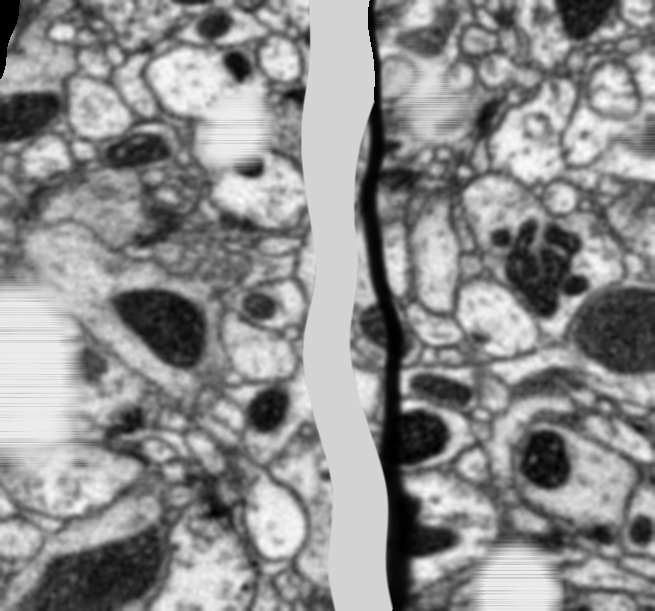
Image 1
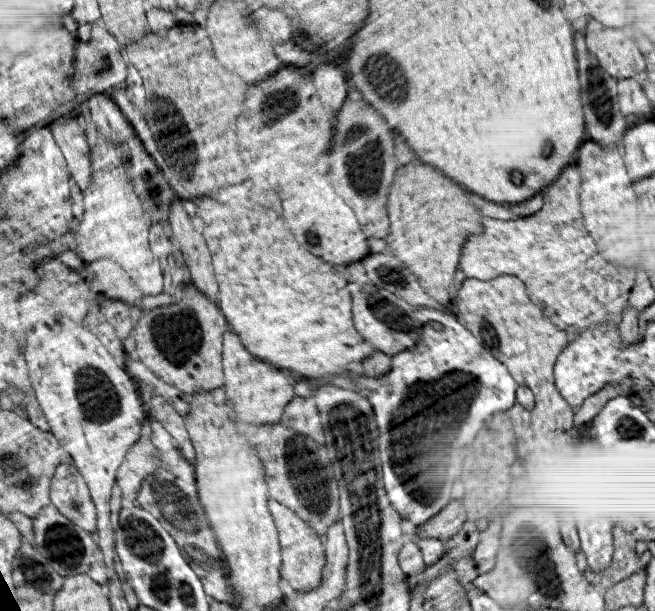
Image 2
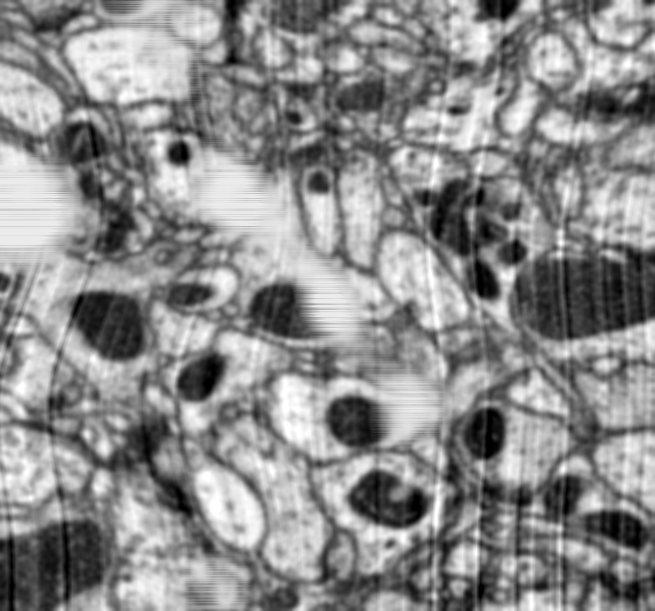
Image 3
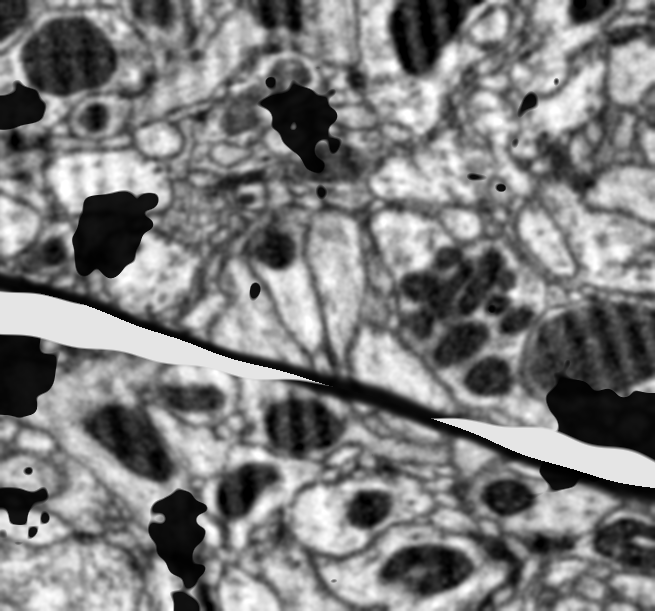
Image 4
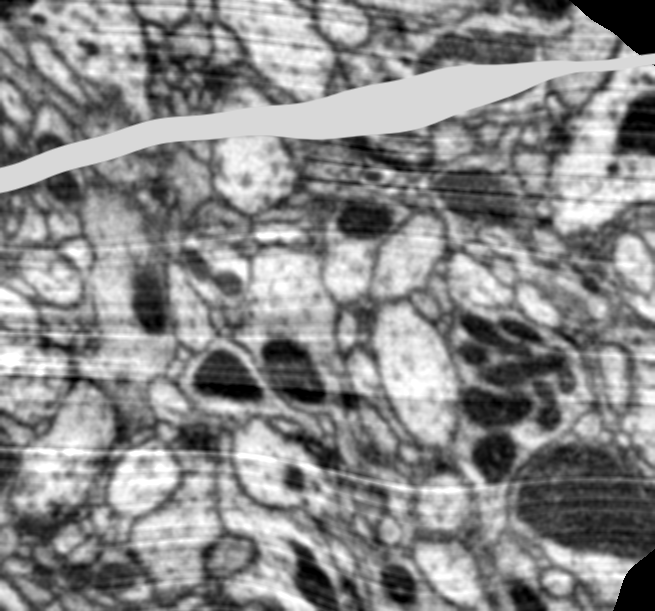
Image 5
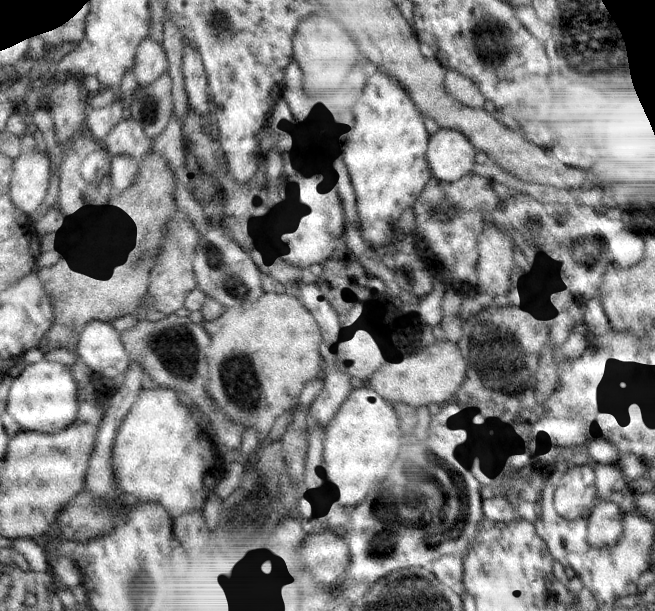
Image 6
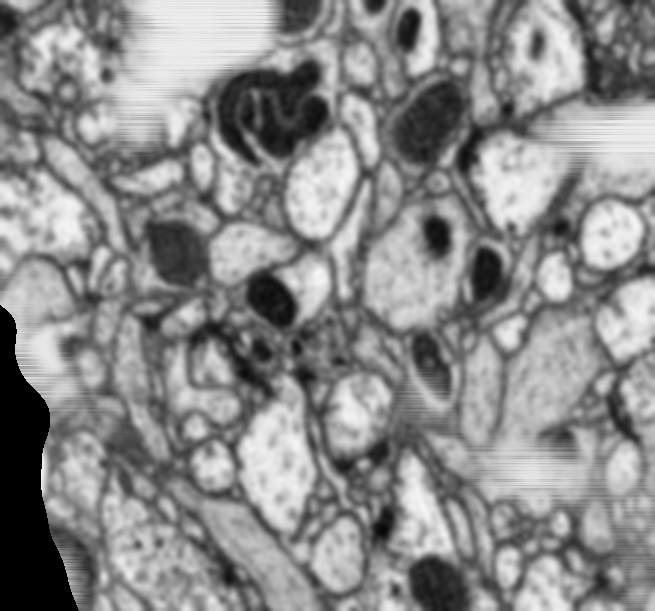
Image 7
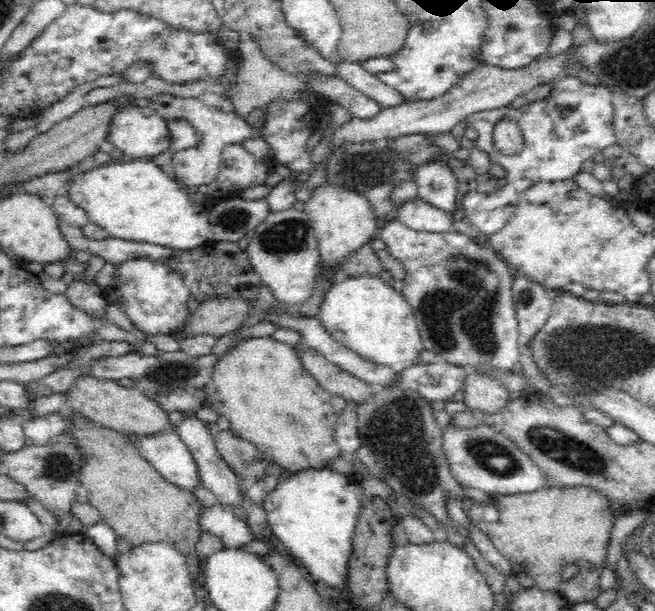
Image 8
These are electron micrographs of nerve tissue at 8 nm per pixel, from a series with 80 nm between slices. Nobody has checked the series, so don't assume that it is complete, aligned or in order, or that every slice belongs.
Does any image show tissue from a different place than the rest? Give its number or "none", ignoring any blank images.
2

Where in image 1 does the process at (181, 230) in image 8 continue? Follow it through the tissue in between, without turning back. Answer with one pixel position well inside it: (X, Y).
(219, 85)

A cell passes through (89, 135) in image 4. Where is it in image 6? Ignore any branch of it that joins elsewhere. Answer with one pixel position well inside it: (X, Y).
(464, 91)

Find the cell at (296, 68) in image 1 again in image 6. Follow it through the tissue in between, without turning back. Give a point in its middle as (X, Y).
(450, 157)

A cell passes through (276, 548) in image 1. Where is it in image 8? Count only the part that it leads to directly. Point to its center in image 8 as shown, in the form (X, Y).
(240, 584)

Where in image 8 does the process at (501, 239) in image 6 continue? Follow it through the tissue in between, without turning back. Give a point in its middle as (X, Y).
(197, 166)

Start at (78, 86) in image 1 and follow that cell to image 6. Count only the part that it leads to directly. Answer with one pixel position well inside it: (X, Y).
(324, 48)

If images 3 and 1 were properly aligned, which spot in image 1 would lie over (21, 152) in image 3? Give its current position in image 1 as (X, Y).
(75, 154)

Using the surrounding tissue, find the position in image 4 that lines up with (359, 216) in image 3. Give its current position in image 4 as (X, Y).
(338, 312)

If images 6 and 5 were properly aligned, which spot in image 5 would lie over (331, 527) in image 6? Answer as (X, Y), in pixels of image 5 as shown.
(443, 464)

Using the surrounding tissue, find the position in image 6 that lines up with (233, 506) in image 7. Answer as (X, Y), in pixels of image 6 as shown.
(432, 114)

